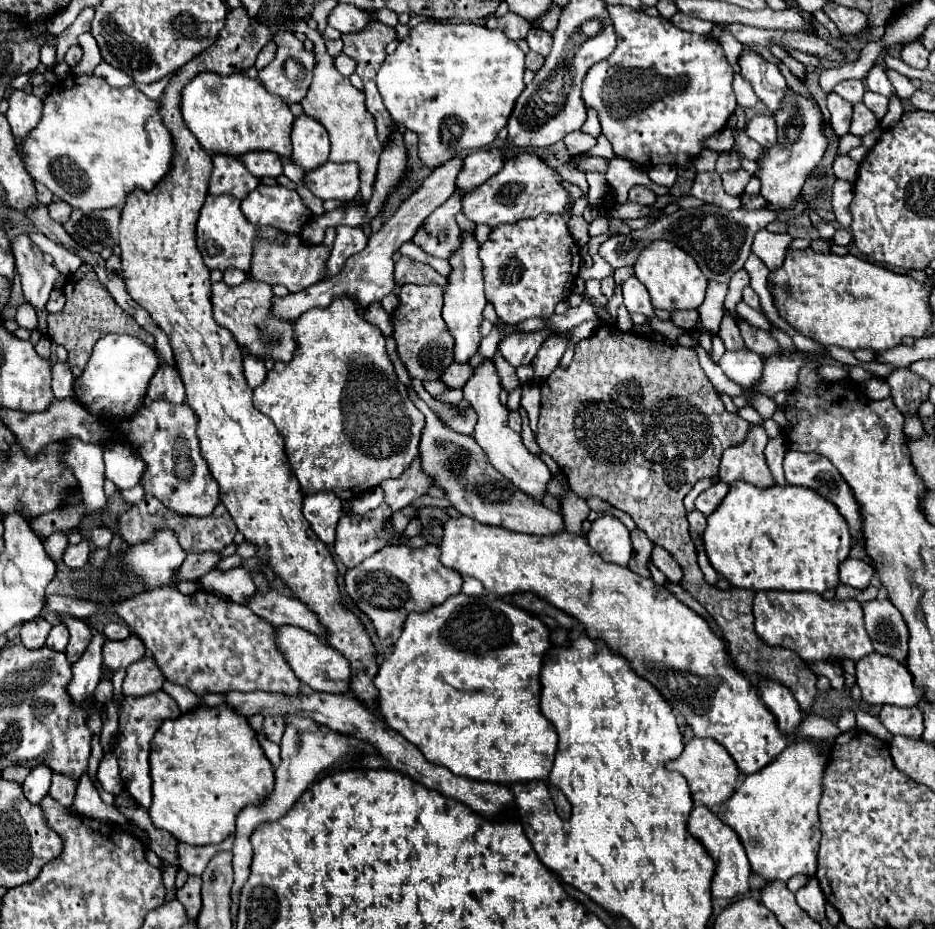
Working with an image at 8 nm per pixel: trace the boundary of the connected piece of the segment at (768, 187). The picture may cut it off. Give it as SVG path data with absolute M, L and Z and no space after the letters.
M786 91L782 107L774 115L774 119L778 123L778 143L770 149L764 149L766 155L758 161L762 167L758 171L758 179L762 181L760 193L770 205L780 207L780 209L790 209L798 203L798 197L802 193L802 185L804 185L808 173L820 163L820 159L828 147L828 139L822 131L824 117L816 105L816 101L802 97L796 91Z

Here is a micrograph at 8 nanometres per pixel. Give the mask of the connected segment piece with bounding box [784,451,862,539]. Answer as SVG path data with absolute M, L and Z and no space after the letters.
M786 451L784 473L786 473L786 481L790 485L802 485L802 487L814 489L818 495L822 495L824 499L828 499L830 503L834 503L838 507L838 511L842 513L842 517L848 521L852 535L858 537L858 539L862 539L862 535L860 535L860 519L858 519L858 503L854 503L854 495L850 495L850 487L846 487L846 481L838 475L836 467L826 457L820 457L816 453Z

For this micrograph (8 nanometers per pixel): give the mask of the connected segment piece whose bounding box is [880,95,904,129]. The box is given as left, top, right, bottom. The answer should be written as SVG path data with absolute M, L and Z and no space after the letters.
M897 95L891 96L889 98L888 111L880 123L882 129L888 129L888 127L894 127L894 125L897 125L903 114L904 110L901 99Z

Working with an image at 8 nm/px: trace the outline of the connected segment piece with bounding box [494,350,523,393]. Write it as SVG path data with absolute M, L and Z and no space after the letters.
M498 350L494 354L494 363L504 390L510 393L510 391L513 391L514 389L517 389L523 385L523 383L517 377L516 369L504 360Z

